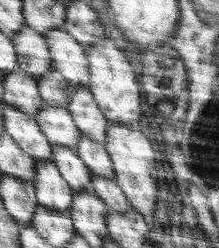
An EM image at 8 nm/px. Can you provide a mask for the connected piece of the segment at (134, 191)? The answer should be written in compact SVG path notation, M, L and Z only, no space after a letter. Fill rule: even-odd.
M111 122L108 125L104 148L111 158L114 180L127 196L130 208L151 221L151 215L154 214L157 201L157 178L155 174L158 173L151 141L139 128Z

